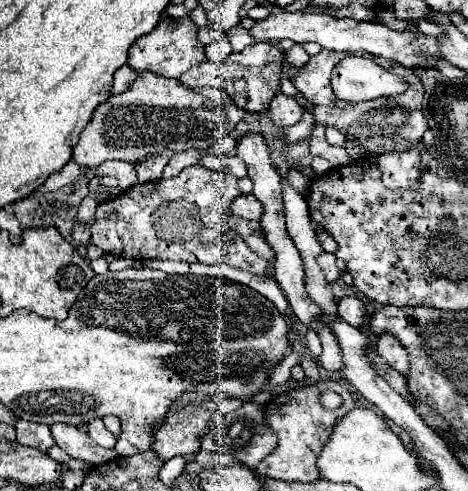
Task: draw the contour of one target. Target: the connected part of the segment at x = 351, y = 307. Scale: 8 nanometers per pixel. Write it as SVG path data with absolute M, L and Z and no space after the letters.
M345 296L339 300L337 304L337 314L351 326L355 328L363 328L367 324L367 310L365 310L365 302L355 298L355 296Z

